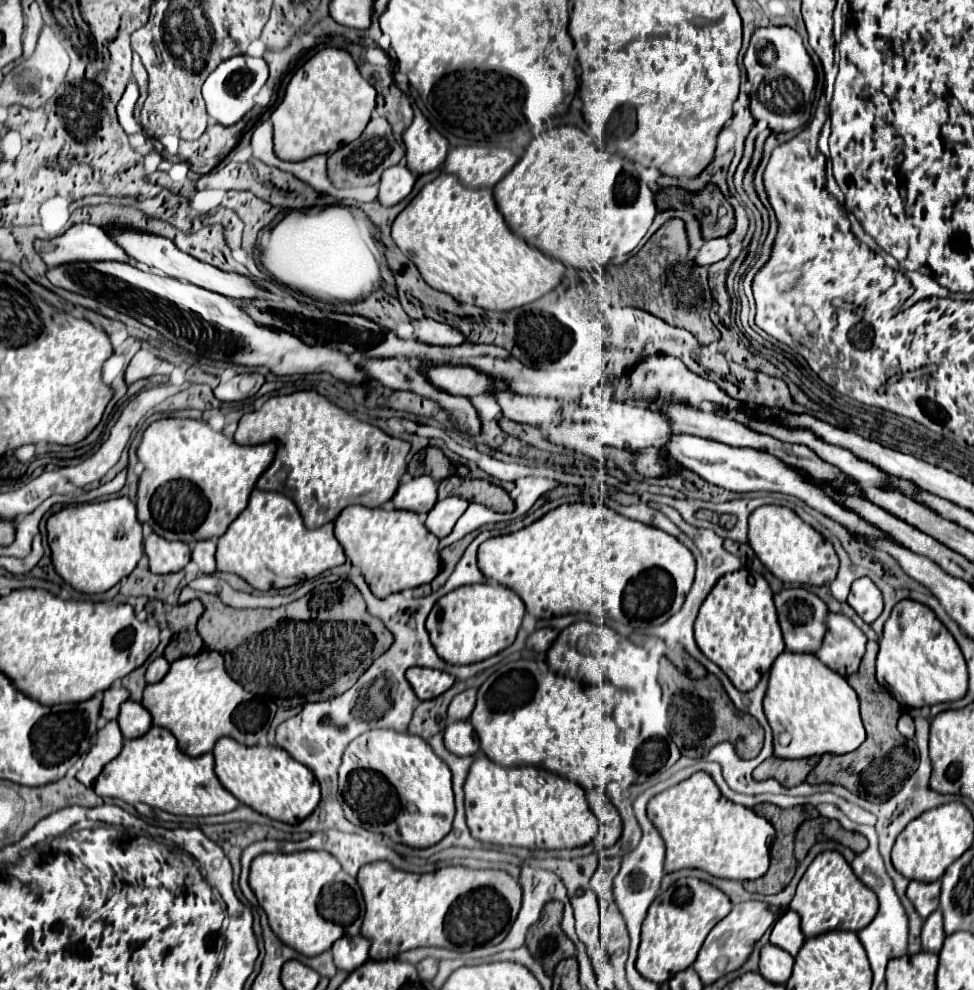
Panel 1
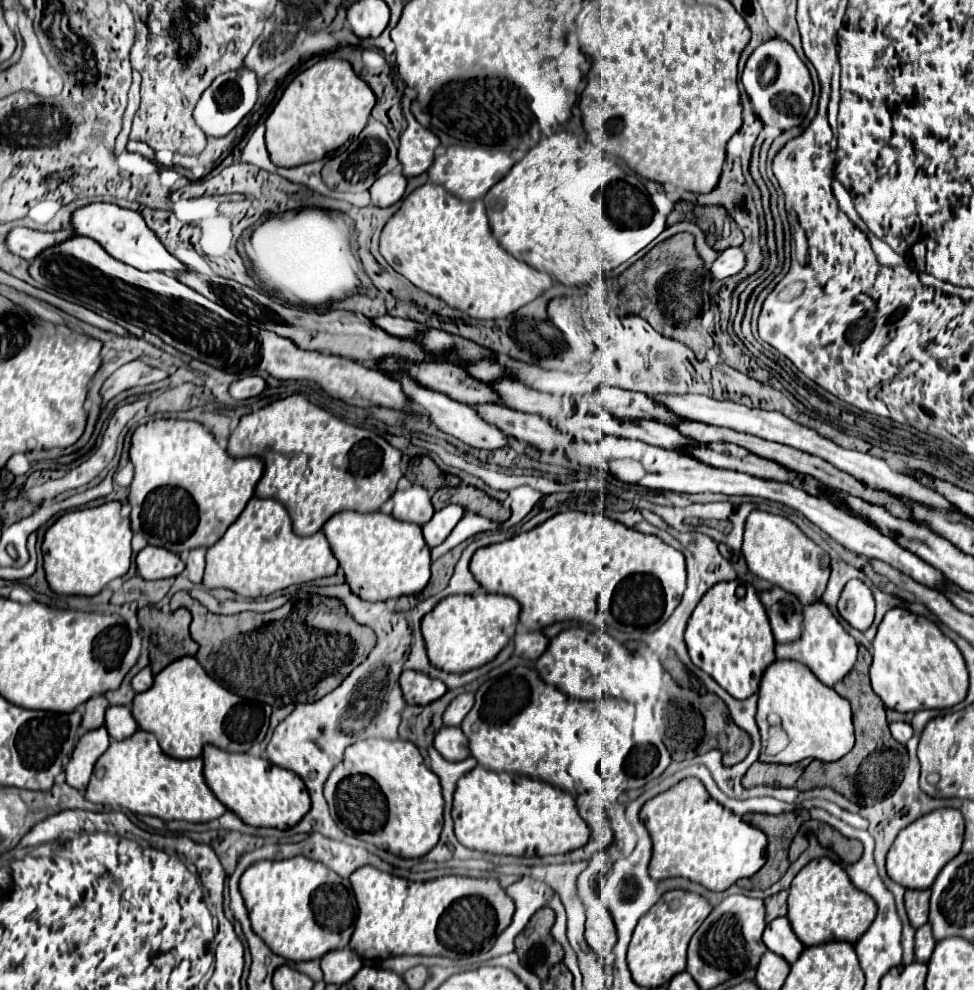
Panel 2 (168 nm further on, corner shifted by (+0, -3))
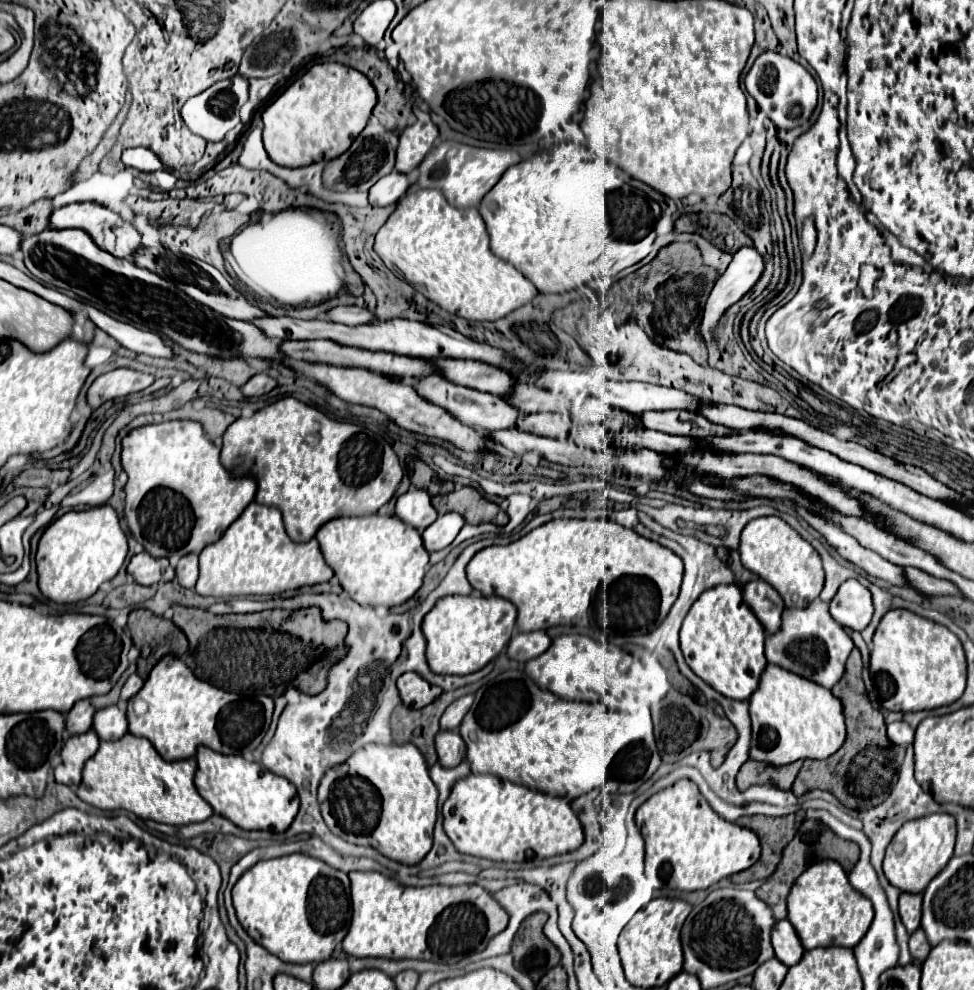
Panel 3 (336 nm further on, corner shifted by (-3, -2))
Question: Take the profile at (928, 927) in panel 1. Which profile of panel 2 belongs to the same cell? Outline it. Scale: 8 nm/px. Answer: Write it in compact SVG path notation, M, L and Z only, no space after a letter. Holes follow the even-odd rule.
M927 923L927 925L919 927L915 933L915 961L927 963L933 949L935 949L935 939L931 933L931 925Z

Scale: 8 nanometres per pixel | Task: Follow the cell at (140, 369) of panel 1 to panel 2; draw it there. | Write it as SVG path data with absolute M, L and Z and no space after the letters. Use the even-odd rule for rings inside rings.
M131 361L123 367L119 367L115 373L111 373L103 387L101 387L101 399L103 403L107 403L109 399L113 399L115 395L119 395L121 391L127 391L131 387L137 387L137 385L149 385L149 383L157 383L161 379L165 379L167 373L161 371L161 369L155 369L155 367L149 367L145 365L143 361Z

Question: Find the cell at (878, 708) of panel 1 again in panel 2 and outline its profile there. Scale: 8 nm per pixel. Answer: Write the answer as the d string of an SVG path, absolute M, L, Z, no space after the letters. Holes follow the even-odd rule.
M859 647L859 657L851 673L843 677L833 689L845 697L851 703L853 711L853 725L855 725L855 735L857 735L857 745L855 749L847 755L841 757L835 763L821 763L821 761L811 761L795 787L799 791L809 791L813 787L831 787L849 801L857 805L873 805L881 801L885 795L889 795L895 785L899 783L899 775L903 769L903 759L905 759L905 747L897 743L891 733L889 725L885 719L885 707L881 699L873 693L871 683L869 683L869 665L871 665L871 653L865 647Z

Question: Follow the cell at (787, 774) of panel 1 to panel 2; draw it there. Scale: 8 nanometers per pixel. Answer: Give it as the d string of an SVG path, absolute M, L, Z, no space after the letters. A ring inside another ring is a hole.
M755 761L745 777L743 787L757 787L757 785L771 785L771 787L793 787L795 781L801 777L803 769L809 761L801 761L799 765L771 765Z

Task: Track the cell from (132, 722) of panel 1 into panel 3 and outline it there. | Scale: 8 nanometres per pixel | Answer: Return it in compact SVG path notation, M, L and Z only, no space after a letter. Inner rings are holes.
M118 706L100 708L94 714L94 730L102 740L120 740L128 734L128 718Z

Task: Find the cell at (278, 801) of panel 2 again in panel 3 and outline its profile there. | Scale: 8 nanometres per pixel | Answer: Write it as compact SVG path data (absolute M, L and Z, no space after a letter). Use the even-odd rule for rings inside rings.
M198 746L196 762L196 788L216 814L232 820L244 830L286 832L290 828L300 810L300 798L290 780L262 768L256 762L248 762L242 756L224 756L206 746Z

